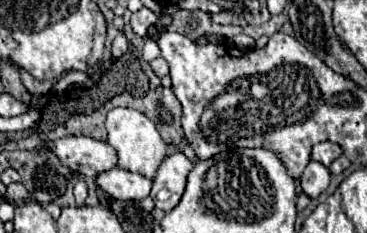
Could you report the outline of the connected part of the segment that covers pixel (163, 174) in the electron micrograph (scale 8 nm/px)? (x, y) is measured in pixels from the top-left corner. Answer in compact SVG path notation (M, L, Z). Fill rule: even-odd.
M174 152L164 158L154 178L154 186L150 194L156 208L168 212L178 206L186 188L186 176L192 170L192 166L194 164L182 152Z

